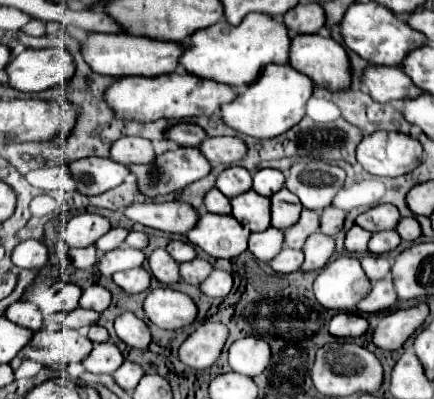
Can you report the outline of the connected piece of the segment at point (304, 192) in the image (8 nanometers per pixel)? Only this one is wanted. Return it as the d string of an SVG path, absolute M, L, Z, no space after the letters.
M300 161L290 167L284 187L298 195L306 209L322 211L332 203L332 197L344 185L346 173L324 161Z

